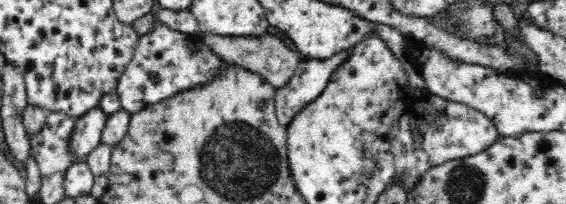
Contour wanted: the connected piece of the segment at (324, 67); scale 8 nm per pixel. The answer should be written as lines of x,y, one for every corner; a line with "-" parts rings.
342,52
334,55
330,60
303,59
298,64
292,79
284,87
275,90
276,115
282,127
287,129
288,124
300,113
300,110
312,103
323,92
325,85
331,80
336,68
347,62
348,59
352,59
352,55

